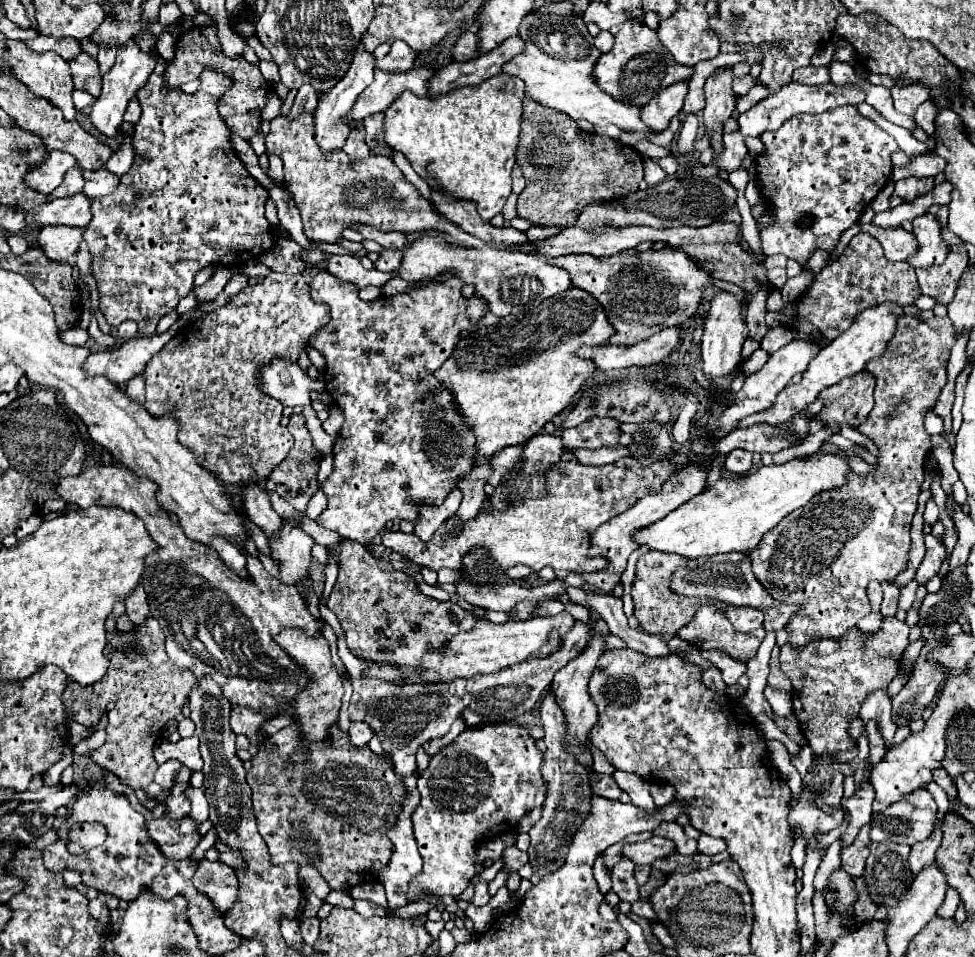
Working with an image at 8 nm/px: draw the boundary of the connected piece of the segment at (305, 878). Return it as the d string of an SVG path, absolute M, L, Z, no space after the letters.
M302 866L298 872L299 879L304 885L304 893L314 894L318 898L325 900L331 888L315 868L308 867L313 866Z

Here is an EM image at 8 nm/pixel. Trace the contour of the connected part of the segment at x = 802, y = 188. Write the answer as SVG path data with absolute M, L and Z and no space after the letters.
M854 105L828 109L820 115L794 115L778 131L762 133L764 151L756 155L756 185L760 195L768 201L774 223L760 229L760 249L764 255L784 253L788 259L796 259L802 267L812 255L812 249L828 249L838 245L840 235L858 223L862 211L872 203L876 193L886 185L892 175L890 153L898 151L898 143L874 121L862 117Z

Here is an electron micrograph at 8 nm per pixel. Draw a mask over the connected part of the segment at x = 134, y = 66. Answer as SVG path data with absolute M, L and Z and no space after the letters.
M130 41L128 45L118 47L118 57L116 57L114 67L102 77L102 91L100 91L94 107L92 107L90 121L92 121L92 125L100 133L118 139L118 145L124 141L124 135L120 131L120 125L122 125L122 115L124 115L124 111L128 107L128 101L134 99L136 91L146 83L146 79L150 77L154 65L156 65L156 55L142 53L140 47L136 45L136 41Z

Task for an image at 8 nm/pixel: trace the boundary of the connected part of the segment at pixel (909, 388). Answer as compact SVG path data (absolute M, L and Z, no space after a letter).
M912 315L900 317L900 325L896 327L892 345L888 345L888 353L884 353L880 361L868 361L866 369L866 373L876 379L876 405L864 425L858 425L858 431L872 439L878 447L874 473L868 479L852 479L852 475L848 475L846 485L840 489L818 493L808 505L784 517L784 521L780 521L776 529L770 529L762 537L760 545L748 553L752 571L762 587L776 601L798 605L798 611L786 625L792 633L788 635L788 643L792 647L806 647L812 639L840 639L856 625L860 617L872 611L870 601L866 599L866 585L870 581L894 579L906 569L910 551L910 523L916 511L920 483L924 481L924 461L932 449L930 435L924 431L924 417L934 409L940 391L946 385L946 361L954 341L956 335L952 323L948 323L948 317L932 317L926 323L920 323Z

